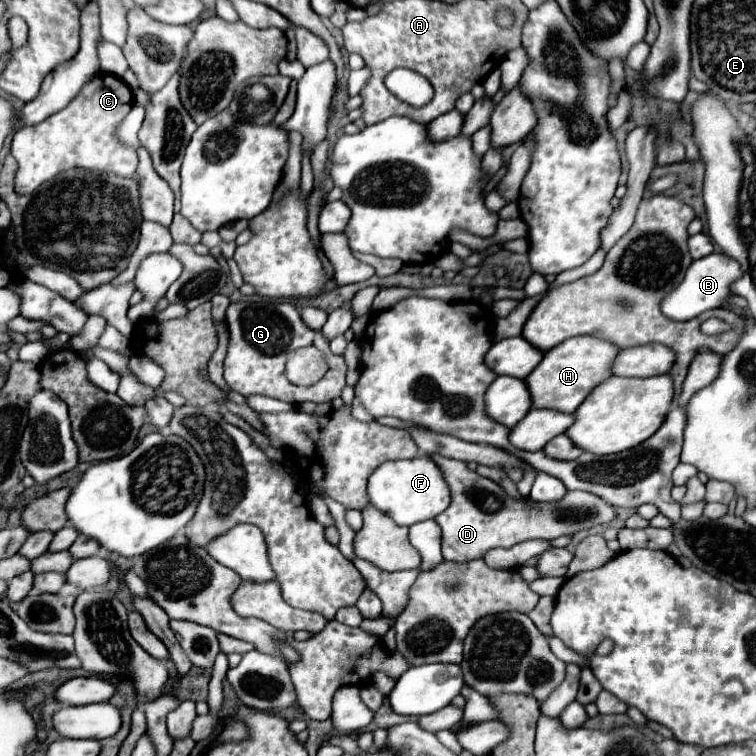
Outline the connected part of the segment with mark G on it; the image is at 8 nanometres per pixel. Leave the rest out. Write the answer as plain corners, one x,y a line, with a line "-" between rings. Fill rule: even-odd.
253,300
253,302
233,302
227,310
227,328
229,328
229,352
225,358
225,382
231,390
251,396
251,394
265,394
289,404
299,402
331,402
341,396
341,390
345,388
345,372
347,364
343,356
333,356
329,350
327,338
323,338
321,332
309,330
297,308
287,302
275,302
275,300
-
303,346
315,346
325,352
329,362
329,372
313,386
295,386
285,376
285,362
287,354
303,348

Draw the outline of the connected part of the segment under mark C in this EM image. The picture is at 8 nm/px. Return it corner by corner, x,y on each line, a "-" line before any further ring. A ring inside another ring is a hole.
99,74
81,90
75,102
67,104
61,112
49,116
41,124
19,128
11,144
11,156
19,164
15,174
15,192
31,194
43,182
71,168
111,172
121,178
131,178
137,168
137,154
127,150
127,146
115,138
115,130
129,114
131,104
131,90
123,80

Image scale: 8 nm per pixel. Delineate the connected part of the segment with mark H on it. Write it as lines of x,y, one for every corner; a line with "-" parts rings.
575,336
547,350
541,364
525,378
533,396
533,408
555,408
559,412
575,412
593,388
613,376
611,366
619,350
619,346
597,336

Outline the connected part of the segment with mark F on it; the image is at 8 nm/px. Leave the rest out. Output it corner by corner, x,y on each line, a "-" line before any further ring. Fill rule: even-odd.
419,456
413,460
391,460
381,464
371,474
367,492
369,492
371,504
383,510
385,514
391,514
391,518
395,518
395,522
399,522
401,526
435,518
451,504
451,492
443,478
443,472
427,456

